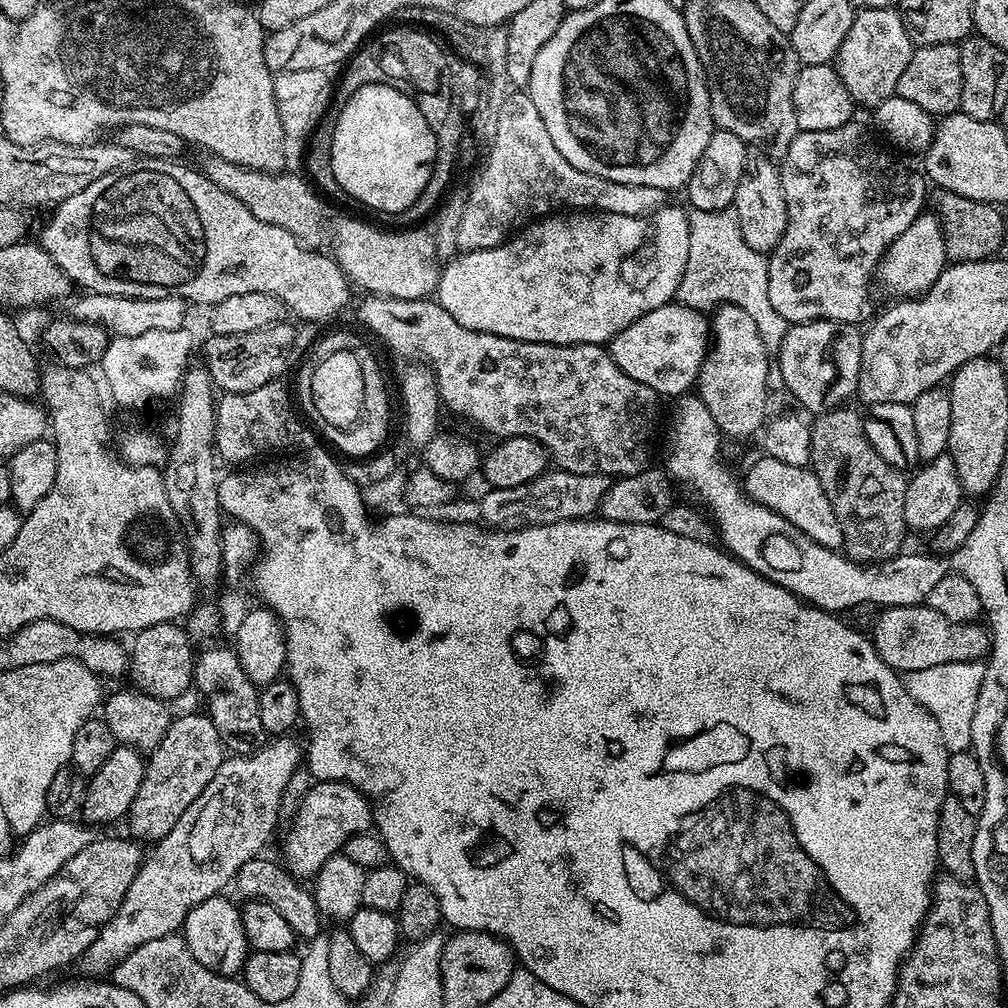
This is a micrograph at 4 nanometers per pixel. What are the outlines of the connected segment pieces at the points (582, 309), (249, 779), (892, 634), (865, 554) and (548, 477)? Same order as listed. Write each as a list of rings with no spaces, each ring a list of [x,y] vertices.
[[[665,206],[657,208],[654,212],[649,212],[646,216],[627,216],[626,214],[614,214],[613,212],[597,212],[595,210],[568,210],[563,214],[553,214],[529,223],[523,230],[517,231],[515,235],[504,241],[503,244],[487,248],[486,250],[474,250],[473,252],[460,252],[451,260],[443,265],[440,274],[440,283],[437,284],[434,293],[435,299],[446,310],[446,314],[451,314],[458,322],[462,322],[462,326],[466,326],[470,330],[478,330],[479,332],[489,332],[490,334],[498,334],[502,338],[514,338],[522,342],[538,342],[539,344],[598,344],[607,345],[609,340],[613,340],[622,330],[626,330],[626,326],[630,326],[638,318],[642,318],[646,314],[650,314],[650,310],[658,310],[658,306],[673,303],[678,286],[682,282],[682,274],[686,270],[686,258],[690,258],[690,226],[688,225],[688,212],[685,209],[671,208]]]
[[[291,735],[277,736],[269,739],[254,754],[232,754],[224,759],[222,766],[218,766],[218,774],[210,778],[206,790],[202,790],[202,794],[198,794],[198,798],[190,802],[182,818],[174,822],[174,830],[170,830],[166,838],[155,841],[153,848],[156,849],[145,855],[134,882],[130,882],[130,890],[126,890],[126,898],[122,898],[122,906],[118,906],[114,918],[106,922],[96,941],[80,957],[79,967],[84,967],[89,977],[103,977],[103,972],[104,975],[111,973],[120,960],[138,946],[152,942],[154,938],[173,935],[183,925],[190,910],[198,906],[198,902],[206,902],[206,898],[221,895],[225,891],[224,887],[235,881],[242,866],[265,851],[263,848],[267,846],[268,839],[276,828],[276,820],[281,819],[280,799],[286,790],[286,782],[290,782],[290,778],[302,764],[302,744],[300,748],[299,742],[292,739]]]
[[[927,603],[915,604],[914,606],[898,606],[886,608],[879,613],[876,625],[870,631],[872,645],[876,652],[897,674],[907,674],[914,670],[926,670],[930,666],[942,666],[950,662],[970,662],[971,660],[983,661],[987,657],[991,646],[992,637],[989,629],[980,622],[954,622],[946,618],[946,614],[938,614],[938,610],[928,607]]]
[[[841,406],[831,412],[821,412],[811,421],[810,427],[810,467],[822,490],[826,490],[826,498],[830,498],[830,506],[834,506],[834,514],[842,526],[843,551],[860,564],[875,564],[881,560],[889,560],[891,556],[901,555],[905,547],[904,503],[909,477],[901,469],[890,466],[890,462],[886,462],[886,458],[882,458],[882,454],[878,454],[878,450],[870,446],[870,438],[866,438],[864,421],[859,411],[851,412],[848,406]]]
[[[549,470],[522,486],[489,487],[488,493],[480,500],[480,516],[492,530],[519,530],[529,524],[592,518],[600,511],[600,503],[609,483],[609,477],[602,474],[570,474]]]

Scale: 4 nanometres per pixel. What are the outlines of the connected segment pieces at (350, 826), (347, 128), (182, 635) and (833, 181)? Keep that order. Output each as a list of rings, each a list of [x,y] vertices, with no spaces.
[[[322,780],[313,783],[312,789],[300,802],[299,810],[289,824],[292,825],[284,836],[283,863],[294,877],[312,878],[330,857],[343,849],[351,836],[373,831],[372,805],[354,786],[337,780]]]
[[[385,84],[362,86],[338,110],[332,136],[333,174],[353,201],[376,212],[404,212],[422,194],[436,167],[436,128],[422,118],[422,110],[406,94]]]
[[[179,623],[171,624],[155,624],[149,628],[144,628],[142,631],[135,633],[136,640],[130,644],[130,677],[137,689],[145,692],[147,696],[153,696],[165,702],[173,702],[183,694],[187,688],[191,689],[194,684],[194,647],[193,641],[190,639],[187,631]]]
[[[849,122],[834,130],[797,131],[794,142],[790,142],[786,154],[778,164],[782,178],[782,194],[786,198],[788,221],[786,222],[786,234],[782,234],[782,242],[778,242],[778,246],[768,256],[768,297],[770,306],[774,306],[774,310],[778,310],[778,314],[782,314],[782,318],[787,320],[789,325],[805,324],[811,320],[834,320],[837,324],[854,325],[859,325],[860,320],[867,321],[873,315],[872,288],[868,283],[877,275],[880,259],[886,254],[886,250],[894,242],[894,238],[898,238],[898,234],[902,234],[902,230],[906,230],[906,226],[910,226],[916,221],[926,208],[926,204],[924,204],[925,177],[919,171],[917,171],[918,173],[911,172],[910,169],[895,164],[872,141],[871,134],[862,125],[856,123]]]

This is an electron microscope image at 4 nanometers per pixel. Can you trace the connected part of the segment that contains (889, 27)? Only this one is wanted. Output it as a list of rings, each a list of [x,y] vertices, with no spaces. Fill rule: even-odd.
[[[861,7],[850,26],[850,34],[846,34],[838,50],[834,67],[842,78],[842,86],[850,90],[852,101],[875,106],[896,95],[898,78],[902,78],[902,70],[906,70],[913,51],[912,39],[906,34],[906,26],[895,7]]]

